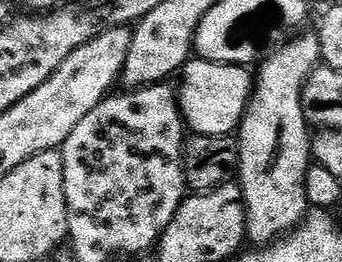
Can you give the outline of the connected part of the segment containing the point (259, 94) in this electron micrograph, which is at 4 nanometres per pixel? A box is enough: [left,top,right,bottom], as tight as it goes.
[236,34,322,245]

